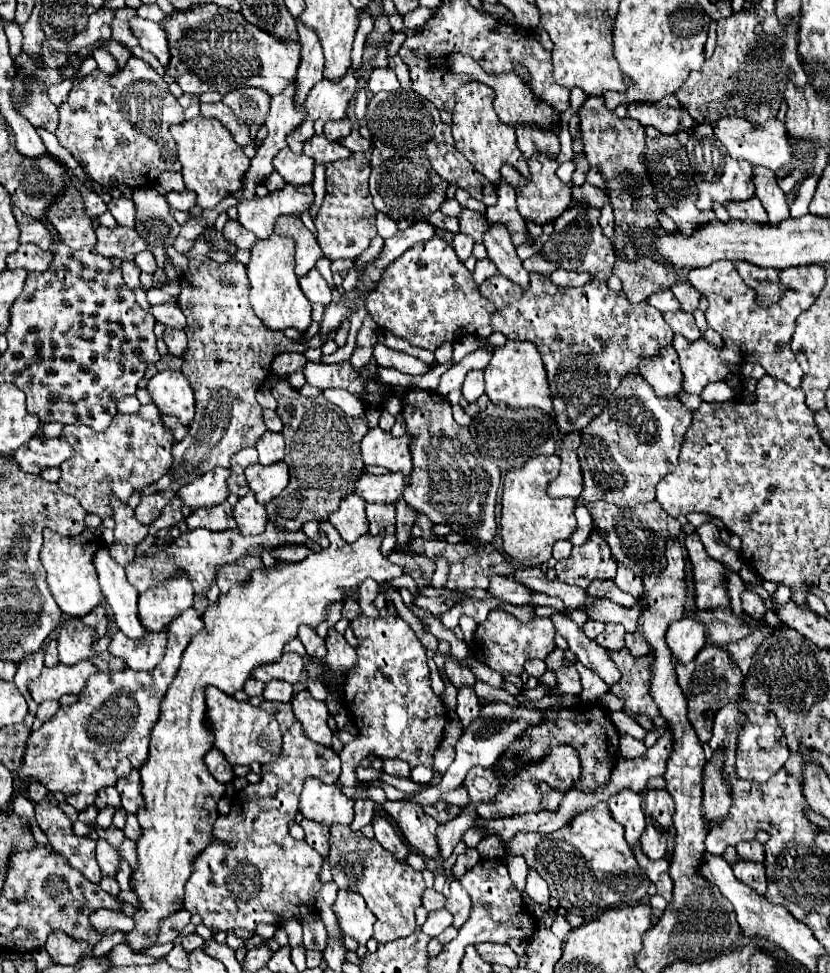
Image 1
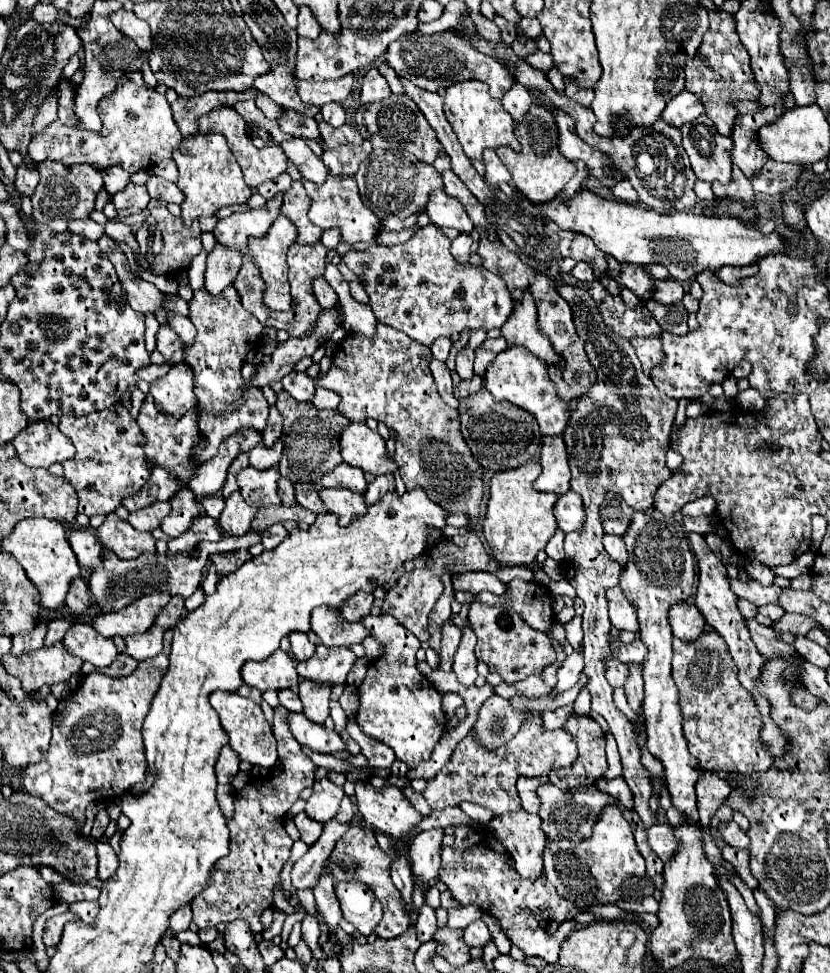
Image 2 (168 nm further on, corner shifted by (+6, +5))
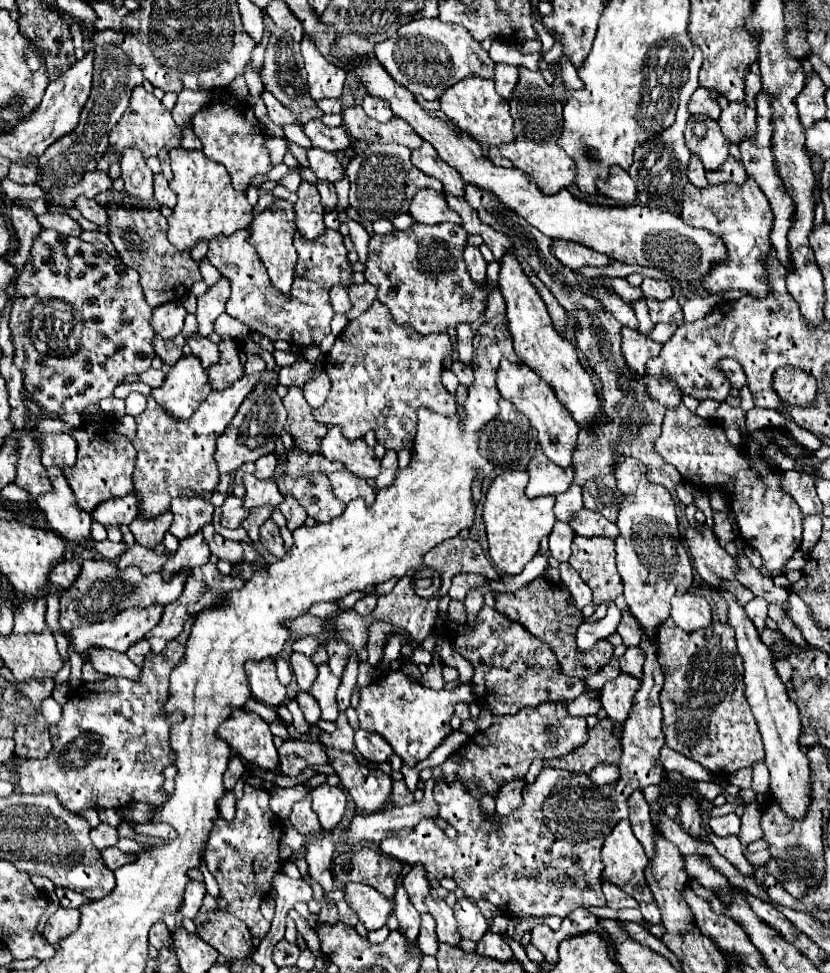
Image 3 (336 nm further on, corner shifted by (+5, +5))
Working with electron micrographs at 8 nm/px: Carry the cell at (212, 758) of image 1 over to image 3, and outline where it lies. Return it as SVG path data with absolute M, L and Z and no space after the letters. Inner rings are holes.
M234 755L234 757L230 759L230 763L228 763L226 773L224 773L224 787L226 787L228 791L234 789L236 781L242 777L242 771L244 771L244 763L242 763L242 759L240 759L238 755Z

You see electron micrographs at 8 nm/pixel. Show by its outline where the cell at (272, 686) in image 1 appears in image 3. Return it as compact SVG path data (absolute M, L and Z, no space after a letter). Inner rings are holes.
M300 691L300 693L296 695L296 701L298 701L298 705L300 705L302 713L304 713L304 719L306 719L308 723L316 723L316 721L320 719L320 707L318 707L316 699L314 699L310 693Z

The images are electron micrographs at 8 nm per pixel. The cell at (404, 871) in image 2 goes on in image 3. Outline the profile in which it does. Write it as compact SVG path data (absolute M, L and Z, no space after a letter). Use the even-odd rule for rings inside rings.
M402 883L396 885L394 895L394 915L400 921L400 931L408 937L408 941L416 941L418 929L420 929L420 913L414 909L414 905L408 901L408 893Z

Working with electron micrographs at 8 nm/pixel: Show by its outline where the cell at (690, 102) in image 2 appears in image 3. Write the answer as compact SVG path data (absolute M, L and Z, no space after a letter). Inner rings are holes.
M698 87L694 91L694 95L690 97L690 101L688 101L688 113L692 113L692 115L696 115L696 113L708 115L710 119L718 119L720 117L718 103L710 97L708 89L704 89L704 87Z

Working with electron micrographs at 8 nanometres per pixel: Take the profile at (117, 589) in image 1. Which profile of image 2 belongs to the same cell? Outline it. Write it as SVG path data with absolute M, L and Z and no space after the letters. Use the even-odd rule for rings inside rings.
M71 527L69 533L67 533L67 539L69 539L69 545L79 559L79 565L95 567L95 565L101 563L103 547L101 547L101 543L99 543L99 539L95 537L93 531Z

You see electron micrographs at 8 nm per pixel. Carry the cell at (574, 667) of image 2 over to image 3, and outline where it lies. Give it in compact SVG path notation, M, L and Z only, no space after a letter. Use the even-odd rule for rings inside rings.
M616 605L608 607L608 615L600 621L584 621L584 625L580 625L580 629L576 631L576 645L578 651L590 651L590 647L596 645L596 641L612 635L616 631L616 625L620 621L620 609Z

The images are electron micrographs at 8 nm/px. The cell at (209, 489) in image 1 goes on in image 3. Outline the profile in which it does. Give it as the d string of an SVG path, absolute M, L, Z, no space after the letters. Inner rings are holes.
M256 385L256 389L250 393L250 397L242 403L236 417L230 421L228 429L218 437L214 461L218 465L220 475L234 473L244 461L256 461L258 457L274 451L274 437L284 431L286 421L286 409L276 395L274 387L268 385Z

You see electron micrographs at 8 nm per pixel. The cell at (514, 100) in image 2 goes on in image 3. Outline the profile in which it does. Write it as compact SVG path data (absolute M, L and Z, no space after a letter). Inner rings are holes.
M498 63L496 65L496 93L500 97L504 97L506 101L512 99L512 91L518 83L518 67L514 65L506 65L506 63Z

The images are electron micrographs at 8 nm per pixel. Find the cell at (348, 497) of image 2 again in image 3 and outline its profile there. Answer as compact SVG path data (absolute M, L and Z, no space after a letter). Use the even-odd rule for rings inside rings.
M334 471L328 479L330 479L334 495L342 503L350 503L350 501L362 497L366 501L366 505L370 507L372 501L374 501L374 497L376 497L376 491L364 479L352 475L350 471Z

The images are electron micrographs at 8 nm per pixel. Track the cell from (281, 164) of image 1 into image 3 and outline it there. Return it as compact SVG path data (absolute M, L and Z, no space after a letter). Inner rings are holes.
M310 147L306 157L308 157L308 163L310 163L310 169L316 173L318 179L326 179L326 181L334 183L344 173L342 163L336 161L336 155L332 155L332 153L324 153L322 149Z

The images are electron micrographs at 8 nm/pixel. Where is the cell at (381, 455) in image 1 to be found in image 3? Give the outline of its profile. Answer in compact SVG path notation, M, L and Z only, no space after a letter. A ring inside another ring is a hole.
M332 427L322 439L322 455L330 461L344 463L350 473L362 479L376 477L382 467L374 449L362 437L350 441L342 435L340 427Z

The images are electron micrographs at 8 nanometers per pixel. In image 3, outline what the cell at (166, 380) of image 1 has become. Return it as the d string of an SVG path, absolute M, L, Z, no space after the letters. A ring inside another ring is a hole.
M194 355L180 357L166 373L164 383L152 389L156 403L176 419L188 419L208 397L208 393L210 385L206 369Z

